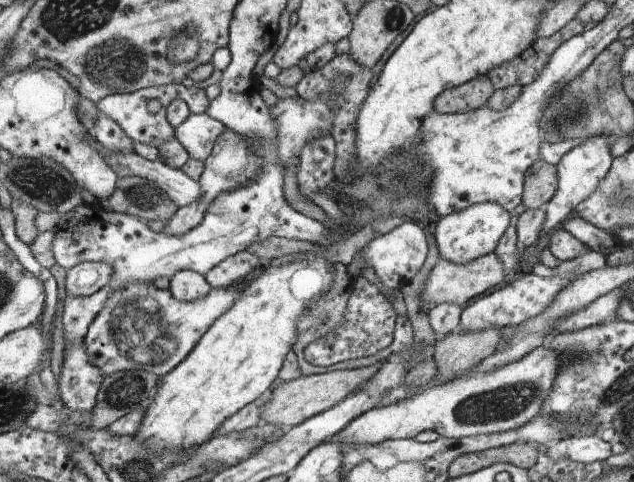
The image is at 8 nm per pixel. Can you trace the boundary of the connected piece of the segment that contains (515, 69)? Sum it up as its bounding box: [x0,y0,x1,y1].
[487,19,588,89]

